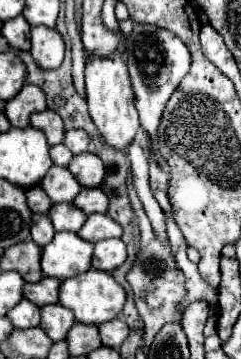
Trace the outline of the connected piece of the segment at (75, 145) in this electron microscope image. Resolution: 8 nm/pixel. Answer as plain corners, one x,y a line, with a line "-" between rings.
71,129
65,133
65,145
71,149
73,155
85,153
89,147
89,135
83,133
83,129

